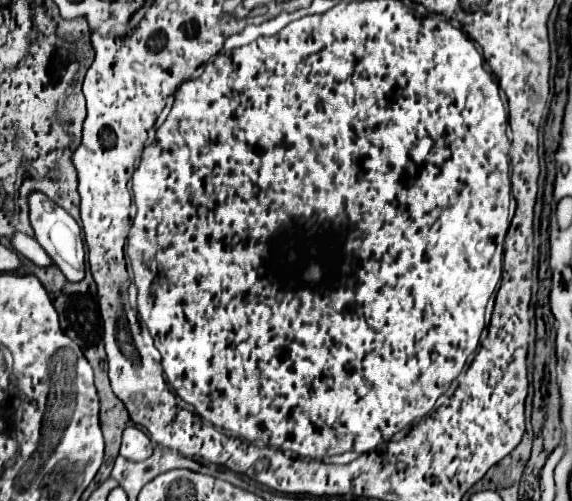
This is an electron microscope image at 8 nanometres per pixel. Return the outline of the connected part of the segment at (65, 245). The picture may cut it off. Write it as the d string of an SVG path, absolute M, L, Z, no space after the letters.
M33 192L29 196L29 216L31 216L31 226L35 230L35 238L41 244L41 248L51 256L51 260L65 274L67 280L81 282L85 278L85 244L81 238L79 224L61 206L53 204L41 192Z

